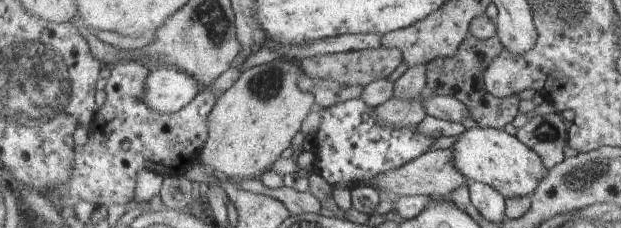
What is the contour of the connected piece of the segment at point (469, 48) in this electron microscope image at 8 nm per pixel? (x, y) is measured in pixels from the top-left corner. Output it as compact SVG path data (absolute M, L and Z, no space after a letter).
M469 33L457 55L453 57L437 58L427 64L428 91L431 94L444 96L455 96L471 109L472 118L482 128L503 128L507 127L515 117L519 115L519 97L496 98L485 87L484 73L489 69L492 61L497 59L505 47L501 38L495 37L482 40Z

